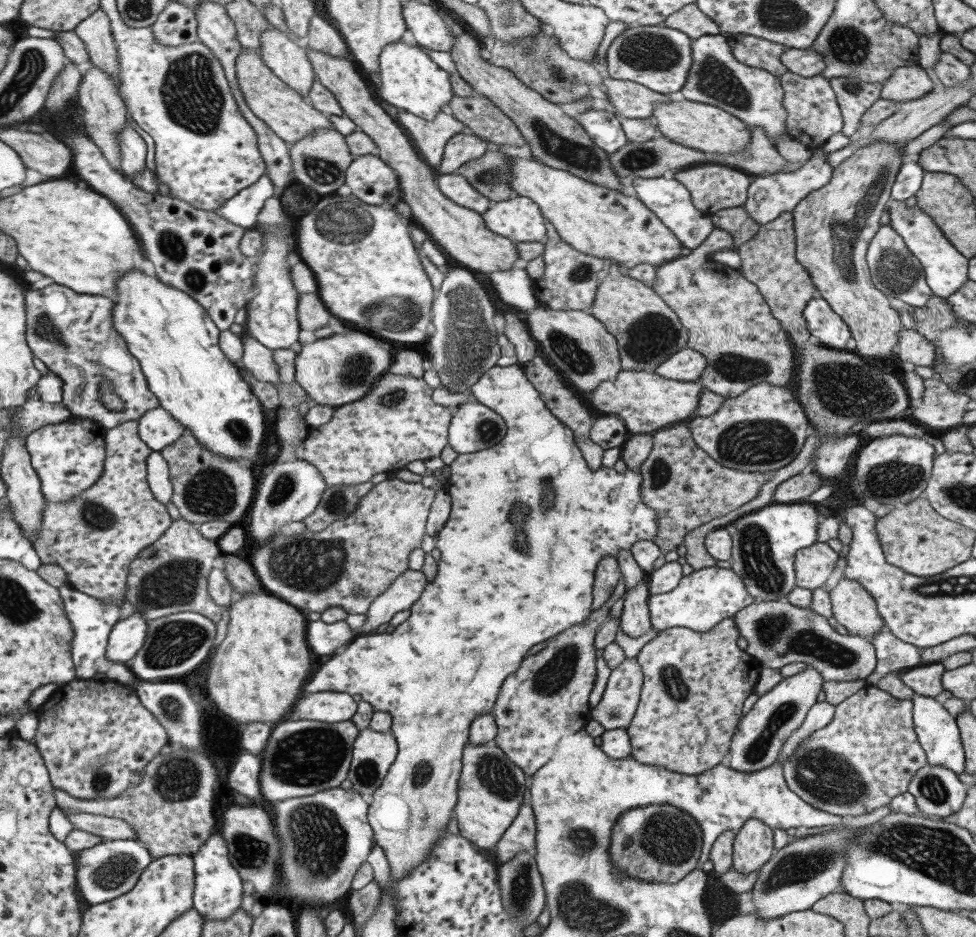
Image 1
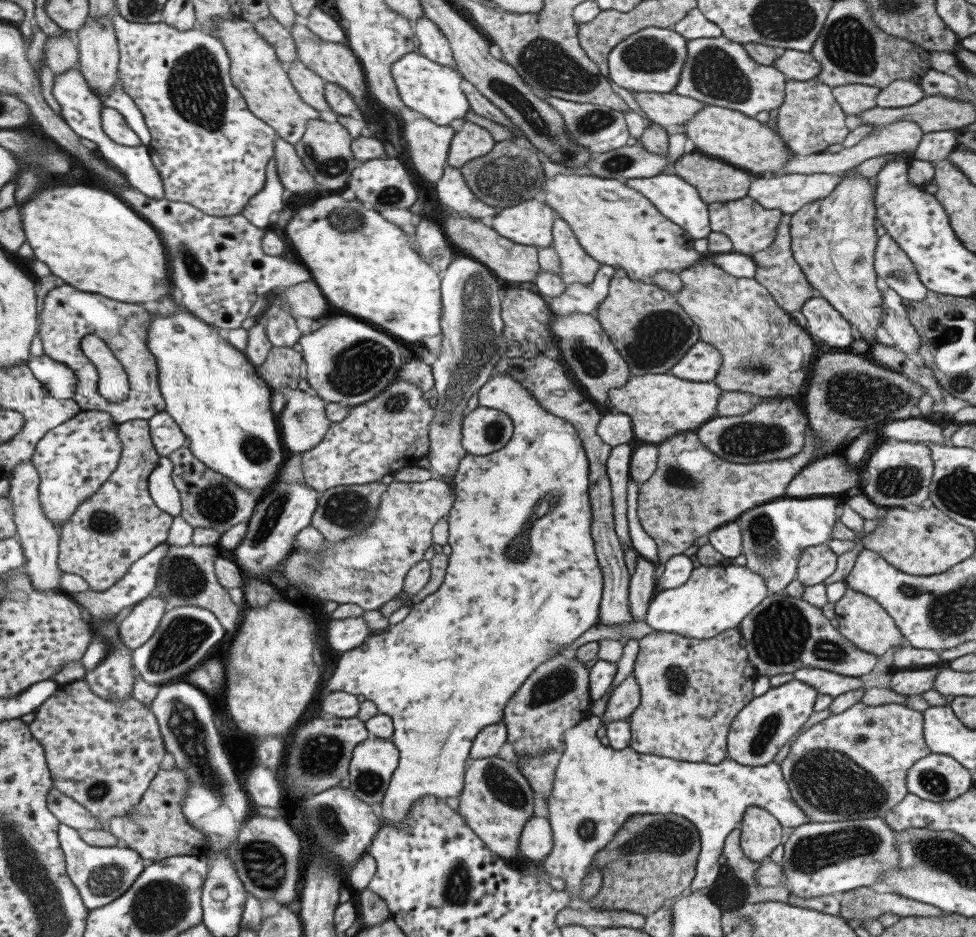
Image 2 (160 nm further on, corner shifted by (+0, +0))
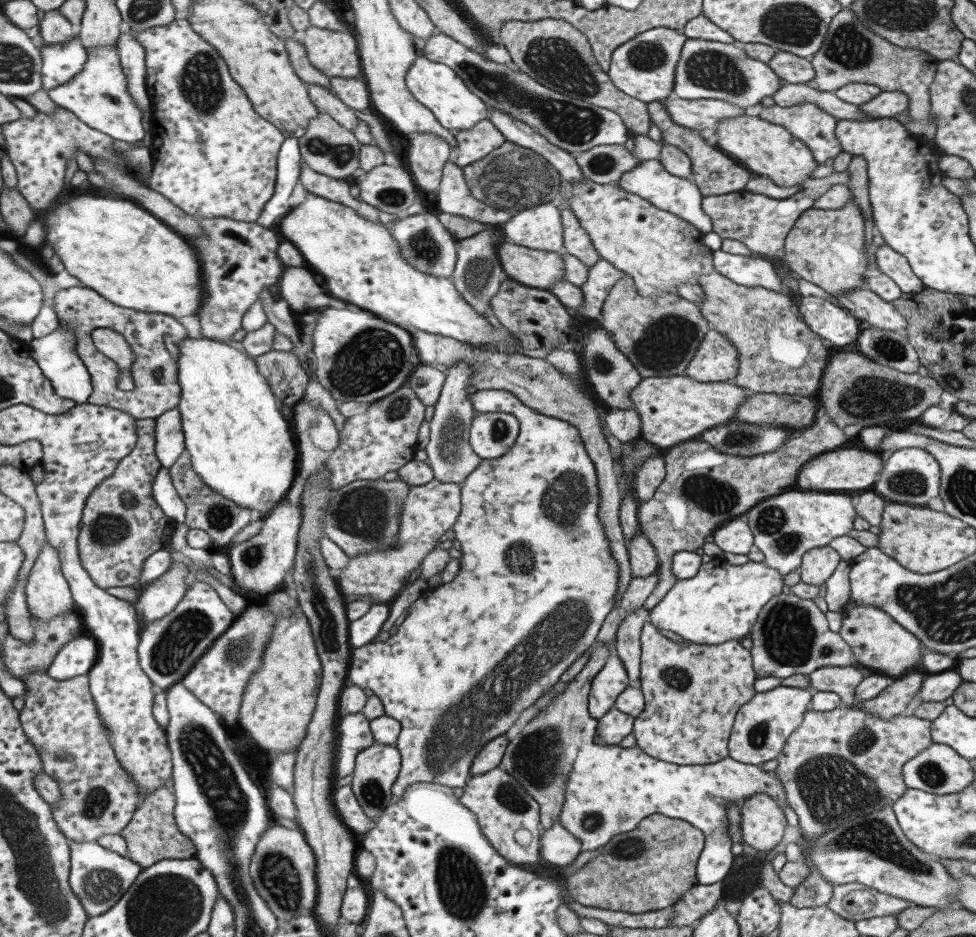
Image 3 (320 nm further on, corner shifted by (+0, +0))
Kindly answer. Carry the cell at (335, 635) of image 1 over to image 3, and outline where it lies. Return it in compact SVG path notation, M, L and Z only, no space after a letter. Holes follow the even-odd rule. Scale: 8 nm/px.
M373 604L371 610L363 618L350 622L350 643L353 643L357 648L361 648L382 638L381 628L387 622L389 612L391 612L390 604Z

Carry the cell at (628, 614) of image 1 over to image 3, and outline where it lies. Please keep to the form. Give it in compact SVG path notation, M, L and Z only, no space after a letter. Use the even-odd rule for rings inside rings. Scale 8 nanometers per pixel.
M641 531L626 543L626 552L632 577L646 577L658 570L659 563L653 545Z

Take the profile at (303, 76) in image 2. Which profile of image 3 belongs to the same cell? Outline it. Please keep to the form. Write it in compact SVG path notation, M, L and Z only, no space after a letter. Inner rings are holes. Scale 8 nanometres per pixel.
M308 85L309 96L314 100L321 113L330 114L346 130L353 131L361 119L355 110L346 105L331 90L319 85Z

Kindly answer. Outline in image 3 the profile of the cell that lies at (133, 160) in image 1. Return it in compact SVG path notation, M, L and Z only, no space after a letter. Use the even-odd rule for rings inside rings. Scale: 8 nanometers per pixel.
M117 47L95 48L88 52L89 60L83 67L83 72L75 76L75 80L57 86L48 96L57 106L72 110L82 121L89 126L112 136L115 140L135 144L143 140L148 132L144 125L144 110L129 94L129 80L125 76Z

